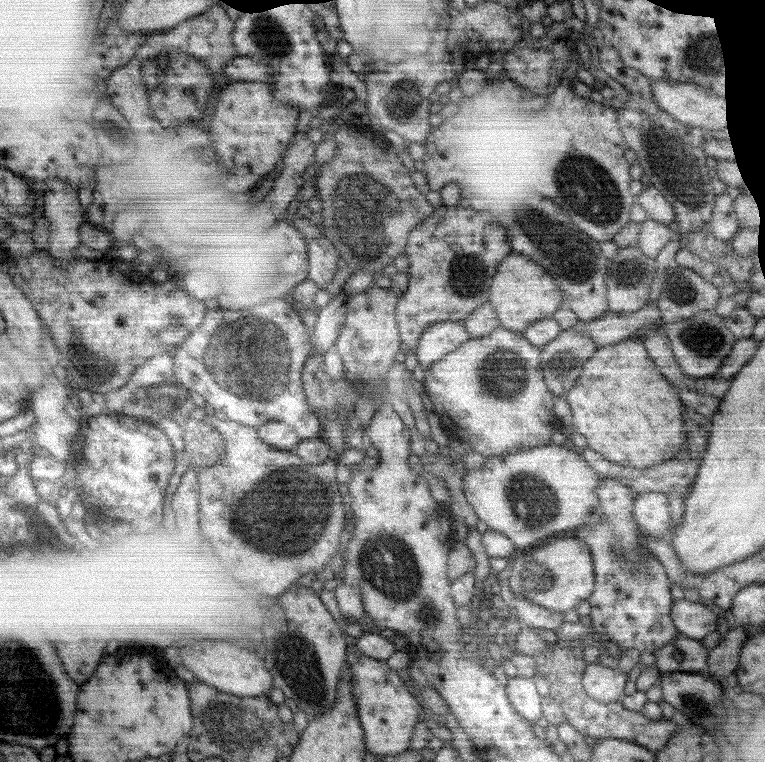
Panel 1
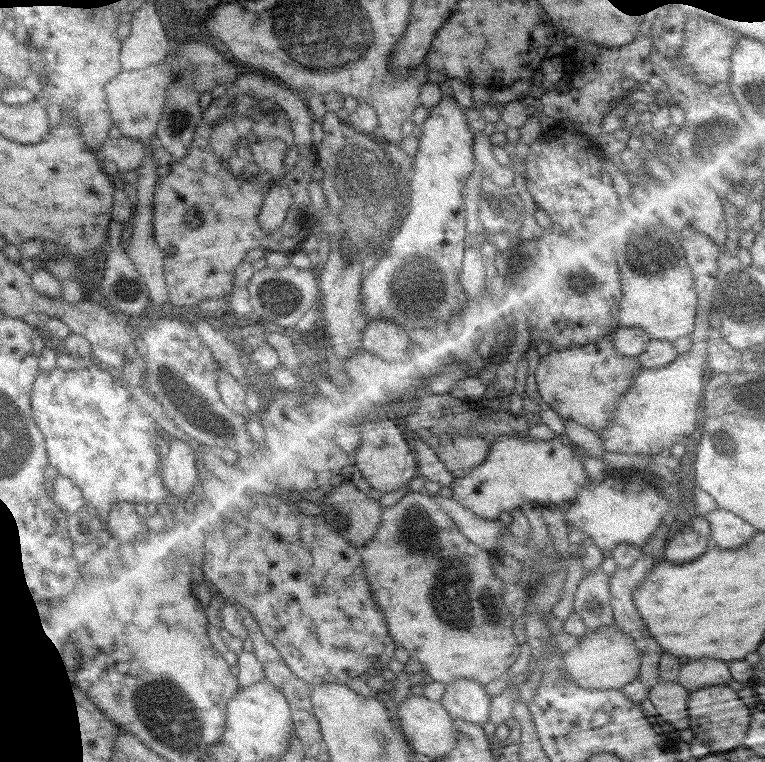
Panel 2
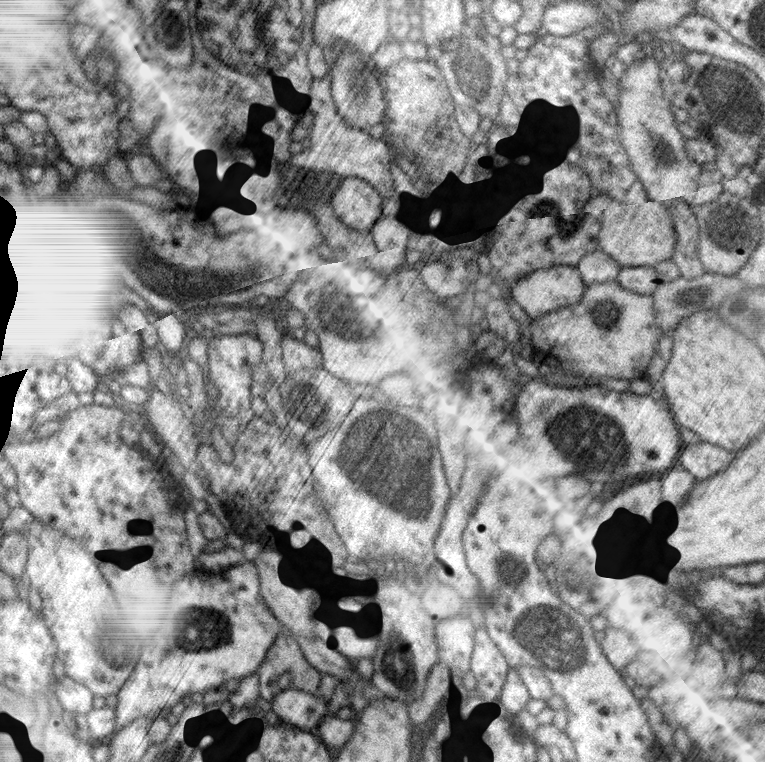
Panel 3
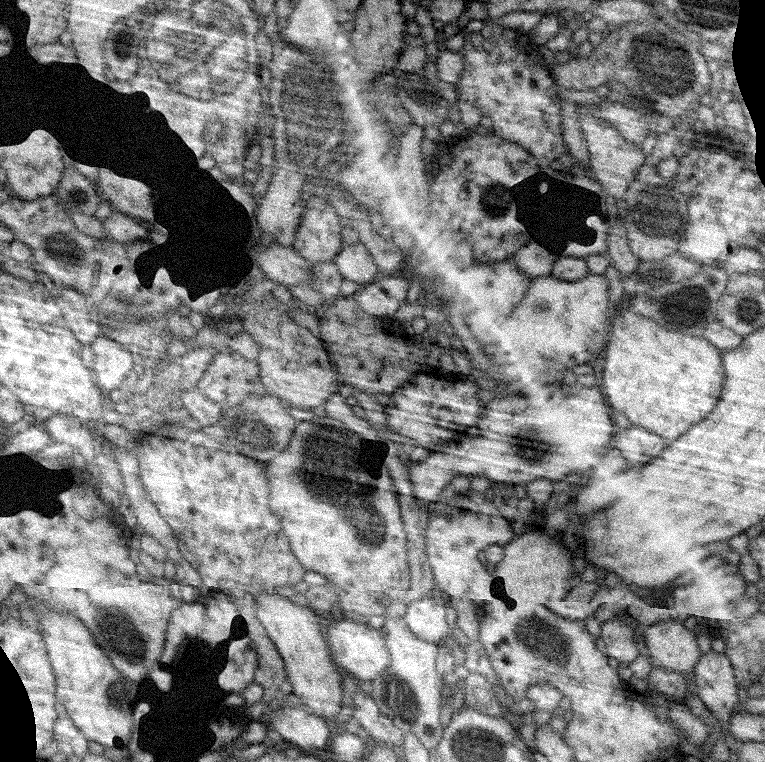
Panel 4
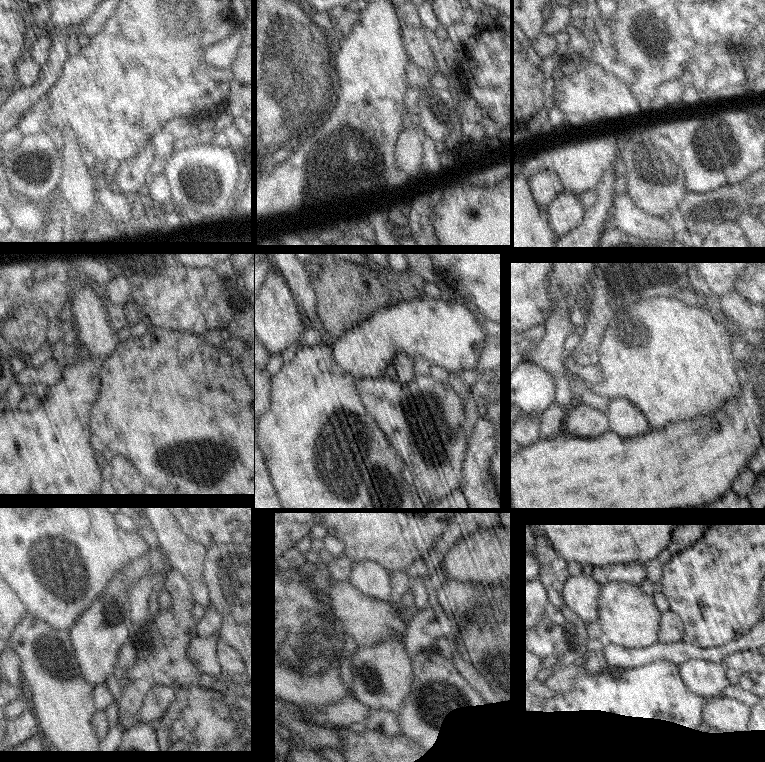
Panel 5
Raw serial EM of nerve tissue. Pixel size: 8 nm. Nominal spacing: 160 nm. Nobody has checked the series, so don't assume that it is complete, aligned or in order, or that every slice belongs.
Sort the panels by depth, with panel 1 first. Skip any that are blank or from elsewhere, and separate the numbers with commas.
1, 3, 4, 2, 5

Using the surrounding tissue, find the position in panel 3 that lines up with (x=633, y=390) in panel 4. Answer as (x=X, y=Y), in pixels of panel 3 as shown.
(x=696, y=407)

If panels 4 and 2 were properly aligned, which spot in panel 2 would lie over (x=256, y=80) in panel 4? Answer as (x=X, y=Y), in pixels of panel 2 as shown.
(x=311, y=166)

